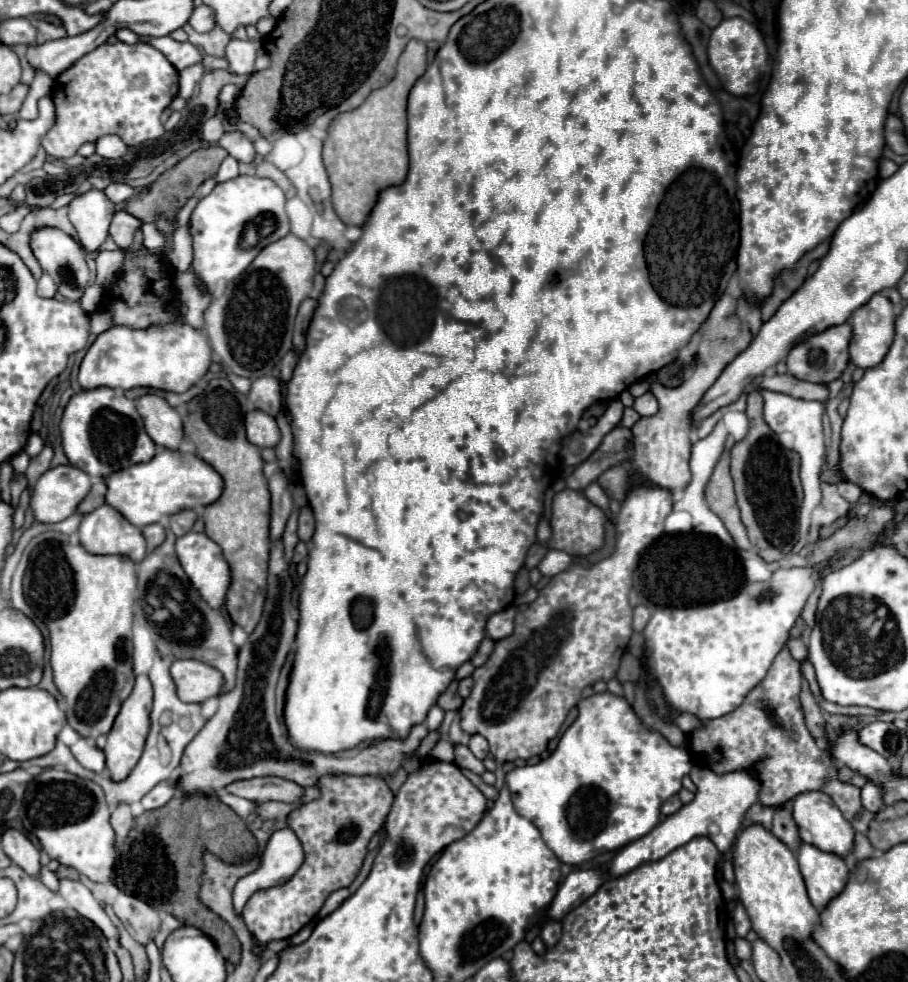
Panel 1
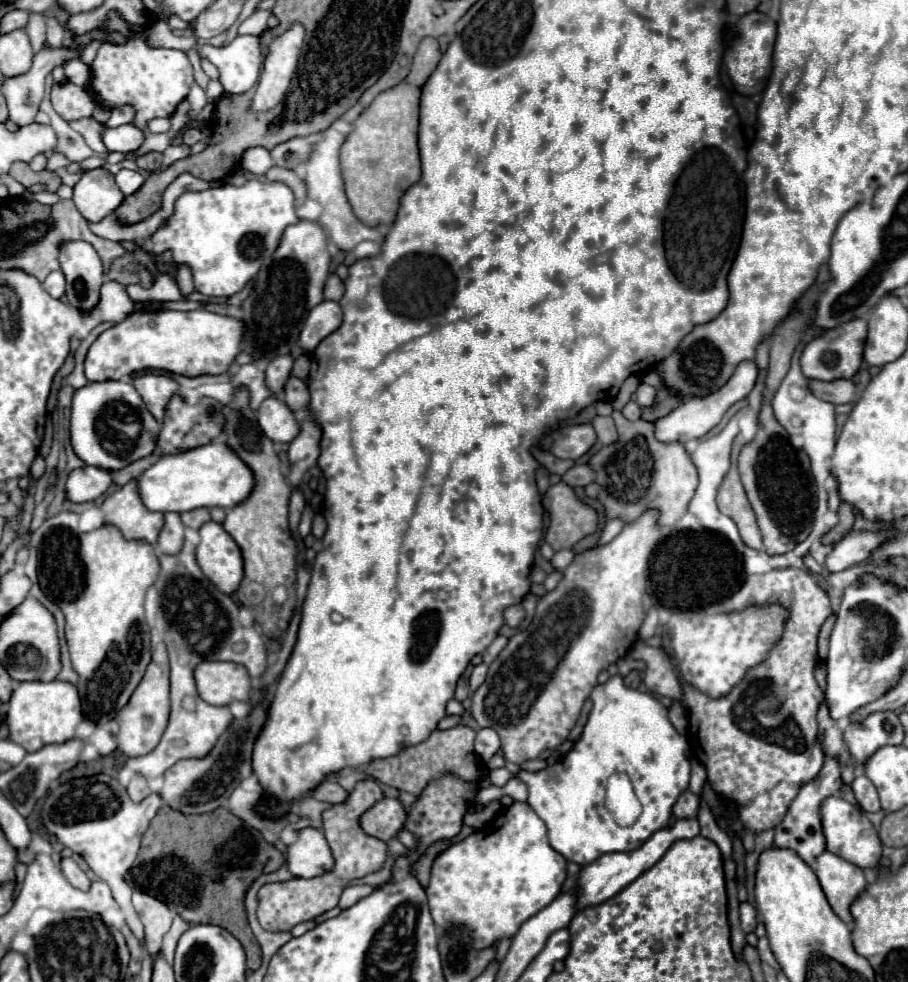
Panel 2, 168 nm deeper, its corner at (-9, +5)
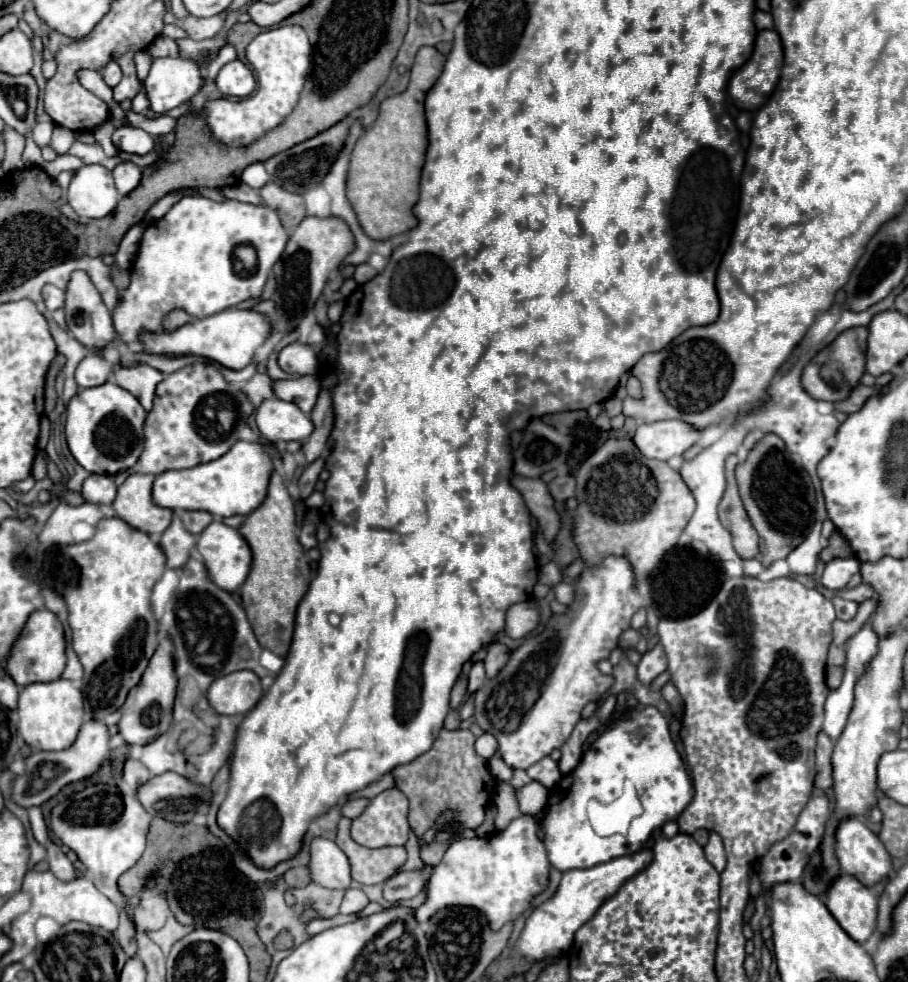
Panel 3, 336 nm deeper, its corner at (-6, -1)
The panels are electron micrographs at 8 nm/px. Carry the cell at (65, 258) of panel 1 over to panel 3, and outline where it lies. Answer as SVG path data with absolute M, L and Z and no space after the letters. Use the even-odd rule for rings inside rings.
M84 271L72 273L72 279L70 279L68 289L66 289L66 305L64 305L64 311L66 311L66 325L68 325L70 333L72 333L84 347L102 351L102 349L116 337L114 325L112 325L112 315L110 315L110 311L104 307L104 303L102 303L102 299L100 299L100 293L96 291L94 283L90 281L90 277L88 277Z

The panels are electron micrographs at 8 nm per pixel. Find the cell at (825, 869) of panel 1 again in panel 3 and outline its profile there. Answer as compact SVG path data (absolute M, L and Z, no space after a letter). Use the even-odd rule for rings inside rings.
M840 875L824 897L828 911L854 941L864 943L874 935L878 899L856 877Z

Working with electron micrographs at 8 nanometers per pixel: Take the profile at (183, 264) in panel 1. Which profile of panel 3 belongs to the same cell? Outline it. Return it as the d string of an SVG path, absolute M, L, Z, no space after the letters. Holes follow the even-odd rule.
M172 311L172 313L166 315L166 319L162 323L162 331L170 333L170 331L174 331L174 329L186 325L186 323L190 323L190 321L192 321L192 317L188 313L184 313L184 311Z

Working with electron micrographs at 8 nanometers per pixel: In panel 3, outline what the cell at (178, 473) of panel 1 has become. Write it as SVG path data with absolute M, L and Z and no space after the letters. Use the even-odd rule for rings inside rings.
M238 441L226 455L196 465L192 469L180 469L180 471L164 471L156 477L152 493L154 503L168 509L190 509L190 511L208 511L214 517L232 517L232 515L248 515L252 513L268 493L268 479L274 471L274 455L270 453L270 445L258 443L258 441Z

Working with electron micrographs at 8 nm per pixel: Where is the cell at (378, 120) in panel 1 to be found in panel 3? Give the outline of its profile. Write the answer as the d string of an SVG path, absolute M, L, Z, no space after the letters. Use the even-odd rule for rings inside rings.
M422 47L416 55L408 89L380 103L380 115L358 139L348 171L348 199L364 233L376 241L406 233L418 225L412 209L418 201L420 171L428 147L424 99L442 73L446 57L434 47Z

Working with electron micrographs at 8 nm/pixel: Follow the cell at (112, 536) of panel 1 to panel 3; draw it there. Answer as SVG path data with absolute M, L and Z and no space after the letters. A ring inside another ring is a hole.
M128 475L128 479L118 487L118 497L112 507L130 527L148 535L158 535L170 525L174 511L152 503L152 479L156 479L156 475Z

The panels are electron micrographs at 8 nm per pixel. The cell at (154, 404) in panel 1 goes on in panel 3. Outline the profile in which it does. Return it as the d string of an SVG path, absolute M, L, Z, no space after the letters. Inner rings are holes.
M138 363L132 367L122 367L122 365L116 367L114 379L116 379L116 385L130 391L142 403L142 407L150 411L156 385L164 379L164 375L146 363Z

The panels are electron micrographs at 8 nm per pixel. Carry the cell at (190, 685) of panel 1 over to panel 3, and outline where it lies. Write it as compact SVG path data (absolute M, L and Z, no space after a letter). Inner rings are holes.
M234 671L208 689L210 705L222 715L248 713L262 697L262 683L254 671Z

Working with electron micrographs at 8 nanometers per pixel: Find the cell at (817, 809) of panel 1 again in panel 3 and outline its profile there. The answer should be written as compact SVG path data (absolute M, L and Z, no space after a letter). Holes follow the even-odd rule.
M848 817L846 821L840 823L838 831L836 831L836 857L840 861L840 867L846 875L852 875L856 879L860 879L860 883L864 883L866 887L872 887L876 883L880 883L882 879L888 877L888 873L892 871L892 857L888 855L886 847L882 845L882 841L878 839L876 833L872 833L860 819L856 817Z

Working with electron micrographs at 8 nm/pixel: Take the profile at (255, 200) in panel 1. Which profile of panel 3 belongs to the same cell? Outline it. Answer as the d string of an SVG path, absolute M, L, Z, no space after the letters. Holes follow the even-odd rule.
M182 197L162 219L150 223L144 231L144 239L140 241L140 249L132 261L130 285L118 293L118 301L112 309L112 321L120 339L130 345L140 341L140 333L158 333L164 315L176 309L182 309L198 319L236 307L246 299L260 297L274 263L280 259L286 247L286 241L288 235L278 219L278 213L268 205L250 205L240 201L216 203L206 197ZM236 245L254 245L258 253L256 271L248 277L240 277L234 271L232 251Z

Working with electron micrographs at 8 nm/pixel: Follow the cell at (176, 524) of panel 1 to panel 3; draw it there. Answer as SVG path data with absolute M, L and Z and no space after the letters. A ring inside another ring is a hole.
M178 511L178 515L180 515L184 527L194 535L204 531L206 525L212 523L212 519L214 519L208 511Z

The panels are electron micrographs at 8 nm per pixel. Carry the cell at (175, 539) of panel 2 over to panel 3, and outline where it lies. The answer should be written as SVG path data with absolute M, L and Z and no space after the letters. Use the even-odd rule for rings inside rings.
M174 515L170 527L160 535L158 543L166 553L166 565L170 569L180 569L190 557L190 551L196 545L196 537L186 531L186 527L180 523L180 517Z

